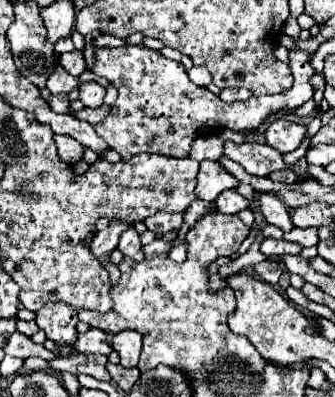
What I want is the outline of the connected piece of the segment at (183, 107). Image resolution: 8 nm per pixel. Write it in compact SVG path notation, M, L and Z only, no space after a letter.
M142 44L100 48L94 52L94 64L90 70L96 76L106 78L118 90L118 100L114 102L110 114L100 124L96 124L96 134L104 138L104 142L122 156L122 160L130 160L142 152L186 158L192 142L198 136L218 128L256 132L270 114L276 114L282 108L296 110L314 94L310 86L310 78L314 76L314 68L310 66L312 56L300 48L290 48L288 58L294 84L286 94L258 98L252 96L246 102L226 104L208 88L194 86L180 62L160 56L156 50L150 50Z

